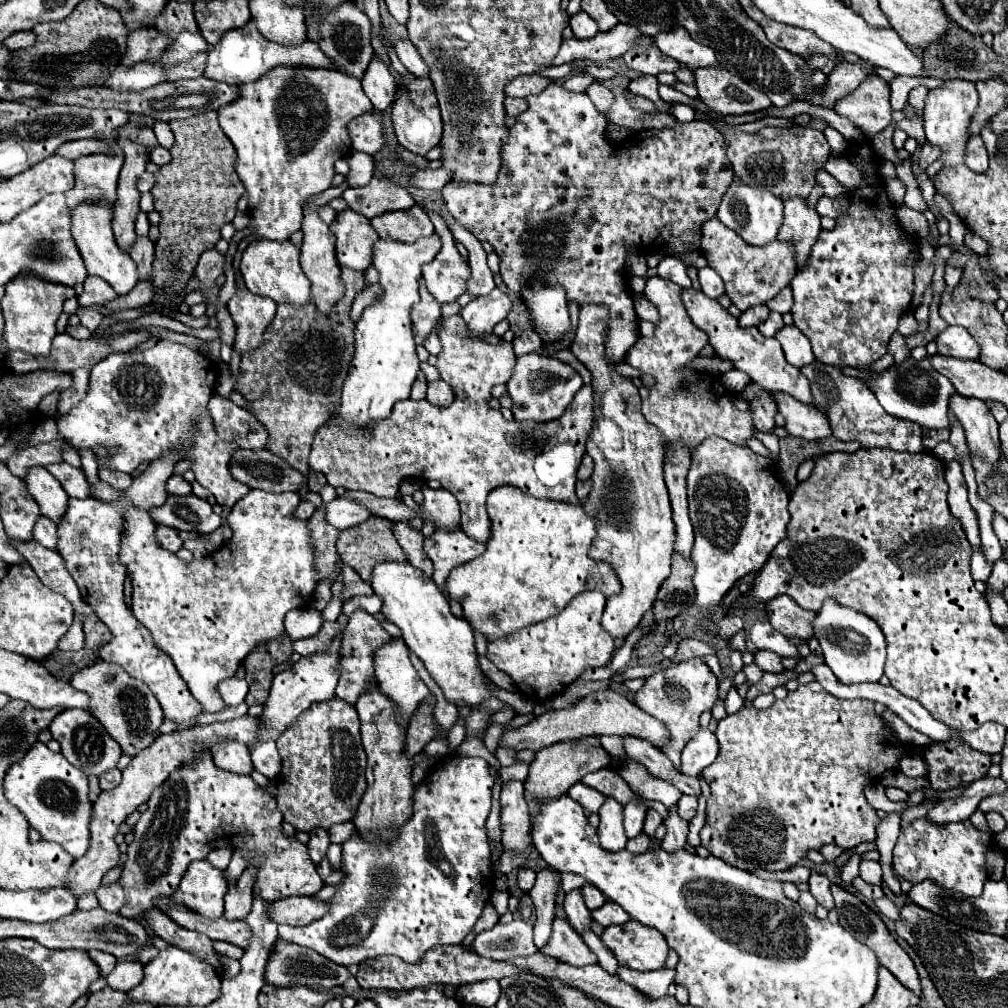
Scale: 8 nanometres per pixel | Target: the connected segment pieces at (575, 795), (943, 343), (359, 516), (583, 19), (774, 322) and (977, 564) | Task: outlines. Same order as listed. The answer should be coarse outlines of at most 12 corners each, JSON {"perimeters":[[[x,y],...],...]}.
{"perimeters":[[[584,783],[572,785],[568,795],[584,807],[596,813],[602,807],[602,793]],[[964,327],[936,337],[938,353],[978,359],[980,347]],[[336,497],[326,505],[326,523],[354,527],[370,517],[360,503]],[[584,11],[568,23],[578,39],[592,39],[598,33],[596,21]],[[780,313],[758,325],[758,331],[766,337],[774,337],[784,327]],[[982,551],[972,555],[972,577],[986,581],[992,571]]]}

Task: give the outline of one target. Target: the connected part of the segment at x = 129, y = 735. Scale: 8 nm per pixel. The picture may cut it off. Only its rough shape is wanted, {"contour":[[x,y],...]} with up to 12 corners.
{"contour":[[116,663],[76,671],[92,715],[134,757],[162,725],[142,681]]}

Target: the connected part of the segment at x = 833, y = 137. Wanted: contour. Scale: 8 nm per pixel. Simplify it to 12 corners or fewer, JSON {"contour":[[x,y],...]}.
{"contour":[[830,126],[824,135],[832,156],[841,156],[848,141]]}

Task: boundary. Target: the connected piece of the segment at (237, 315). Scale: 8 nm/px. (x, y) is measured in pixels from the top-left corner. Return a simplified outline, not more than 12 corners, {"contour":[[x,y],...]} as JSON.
{"contour":[[236,289],[228,311],[240,355],[260,347],[276,303]]}

